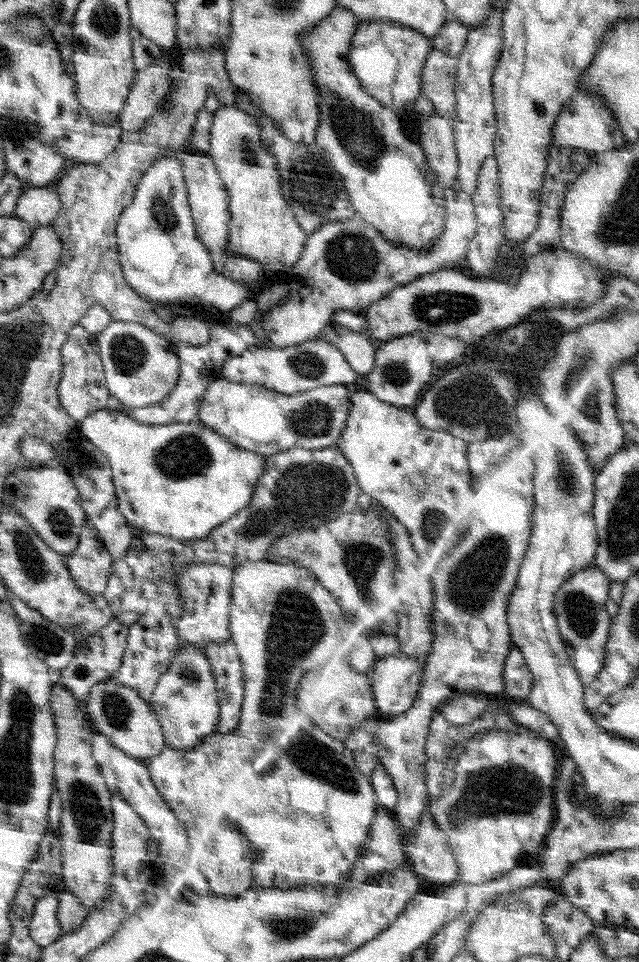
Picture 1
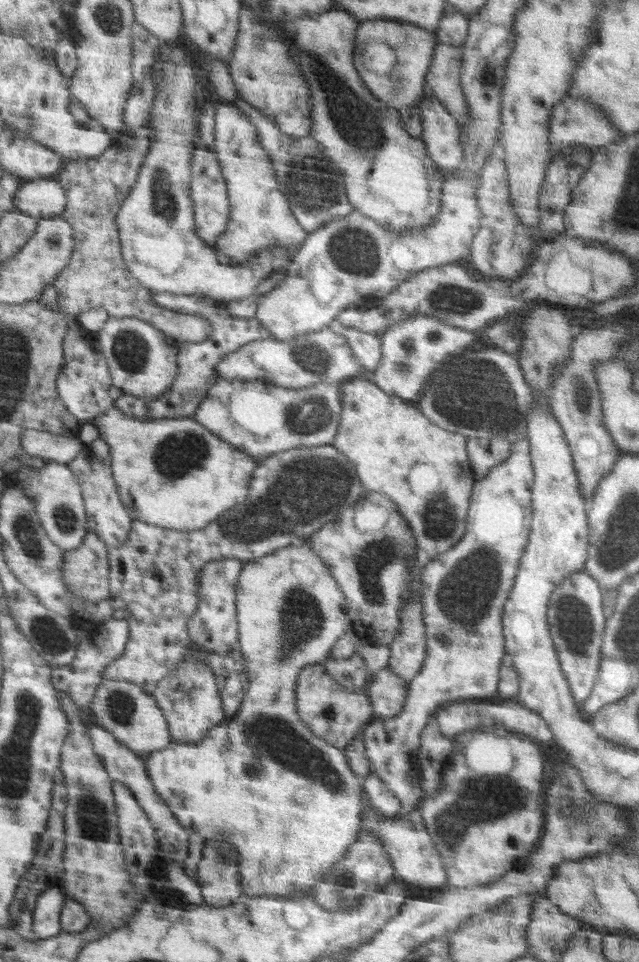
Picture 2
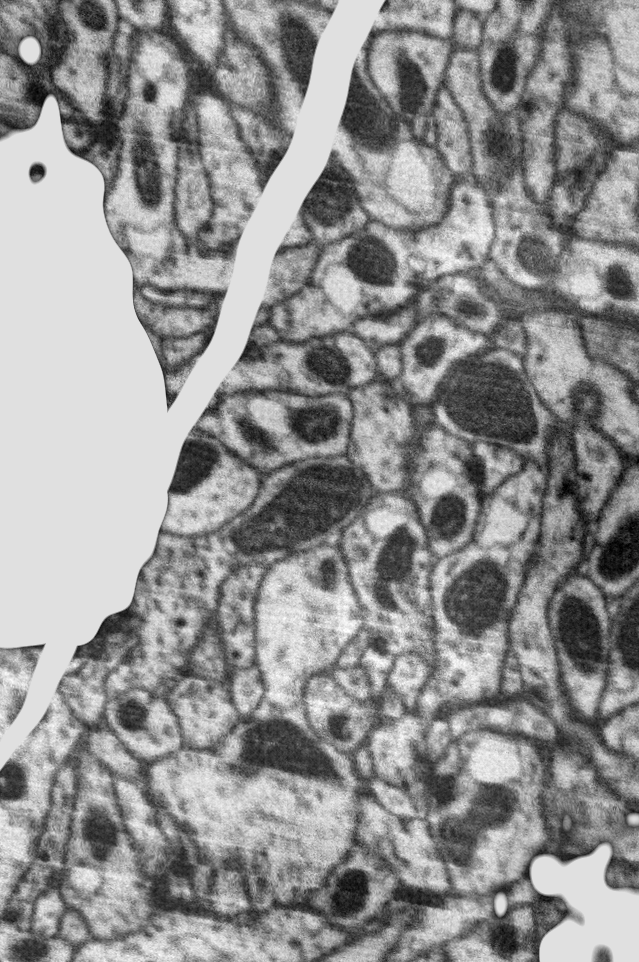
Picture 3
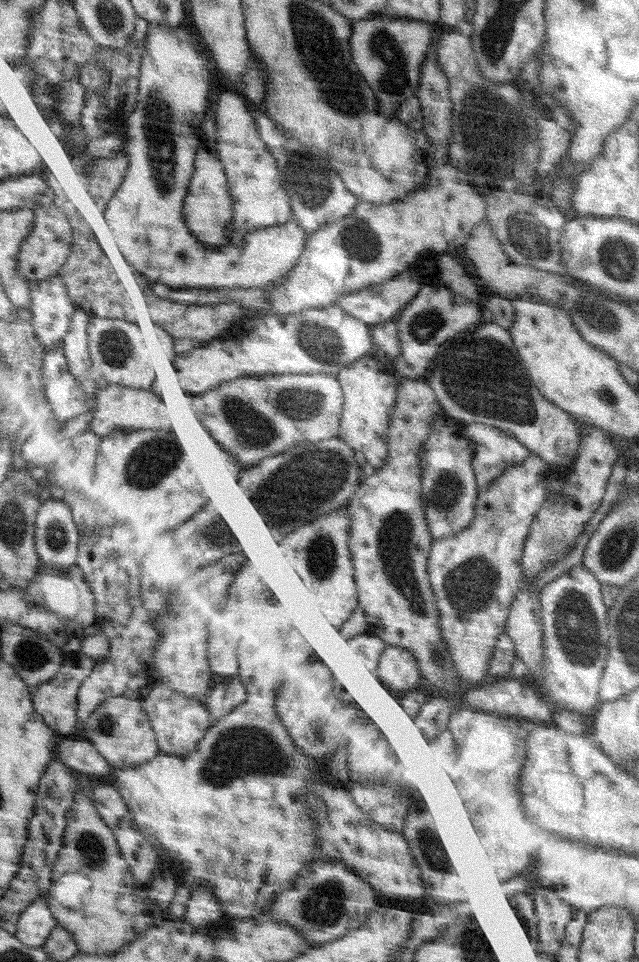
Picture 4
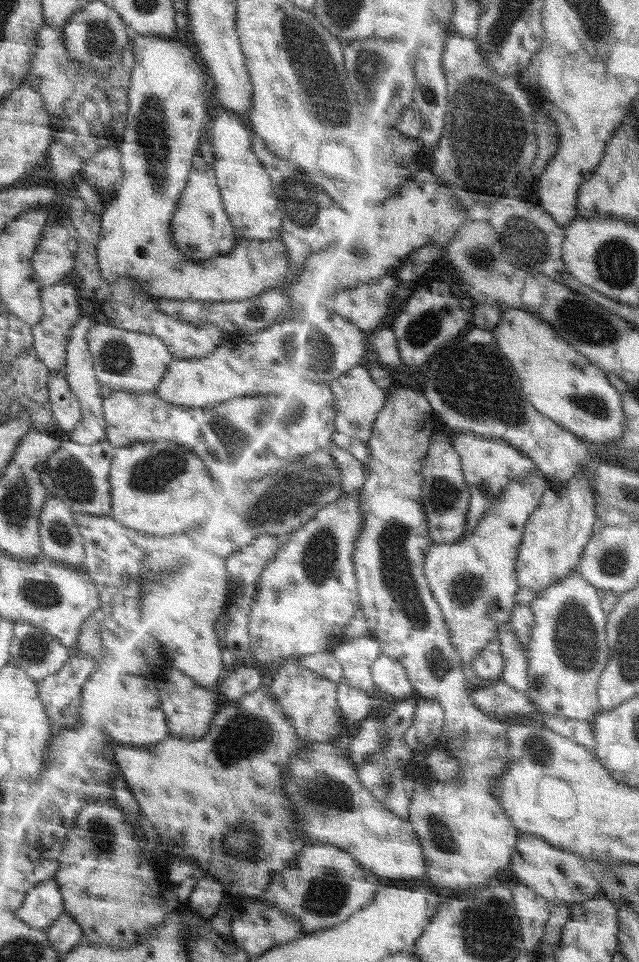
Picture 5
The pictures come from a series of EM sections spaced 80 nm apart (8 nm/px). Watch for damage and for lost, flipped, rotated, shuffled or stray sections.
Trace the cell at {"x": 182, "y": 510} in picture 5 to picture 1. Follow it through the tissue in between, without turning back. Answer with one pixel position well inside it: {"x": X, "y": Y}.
{"x": 181, "y": 481}

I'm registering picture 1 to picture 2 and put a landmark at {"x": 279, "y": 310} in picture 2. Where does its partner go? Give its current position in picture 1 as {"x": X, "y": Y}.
{"x": 275, "y": 315}

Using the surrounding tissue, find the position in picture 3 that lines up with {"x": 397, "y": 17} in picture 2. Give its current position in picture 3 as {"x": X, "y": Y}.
{"x": 414, "y": 25}

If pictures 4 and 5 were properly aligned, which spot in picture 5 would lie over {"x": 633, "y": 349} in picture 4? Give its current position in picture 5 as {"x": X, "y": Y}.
{"x": 626, "y": 357}

